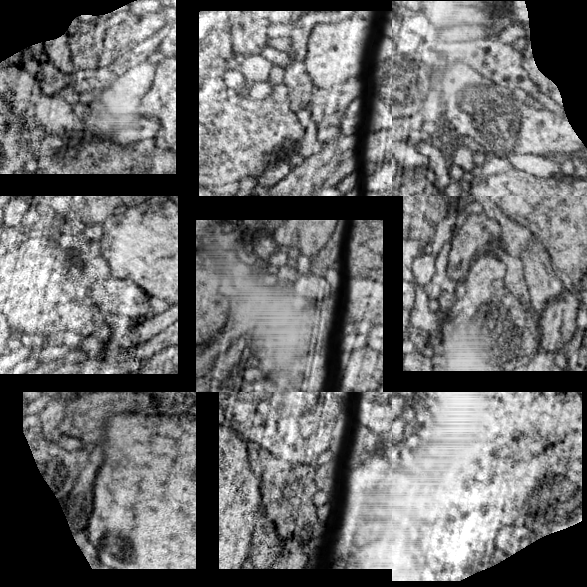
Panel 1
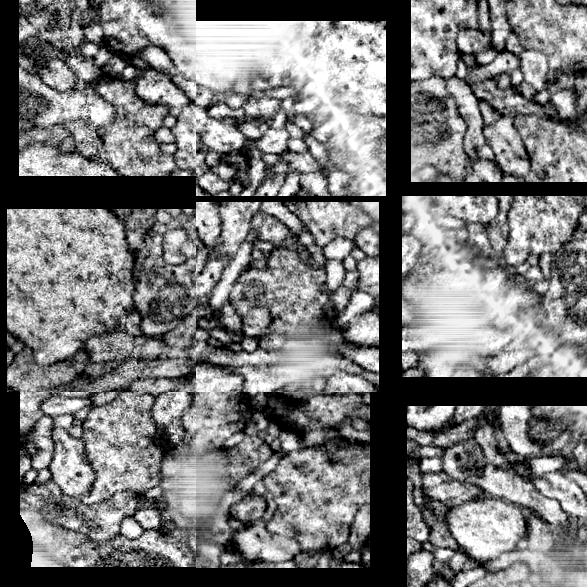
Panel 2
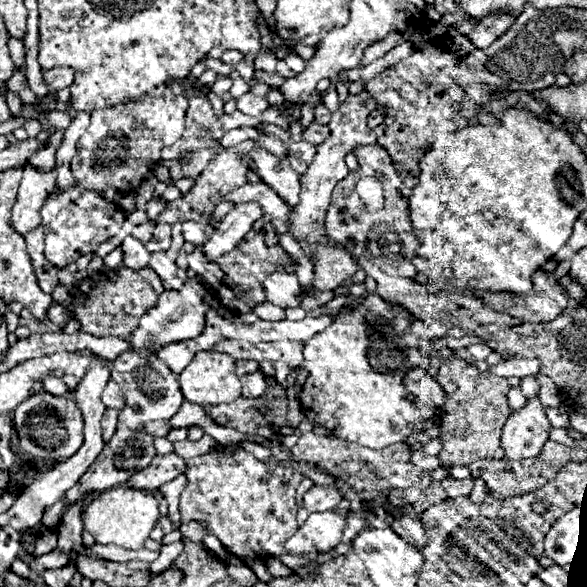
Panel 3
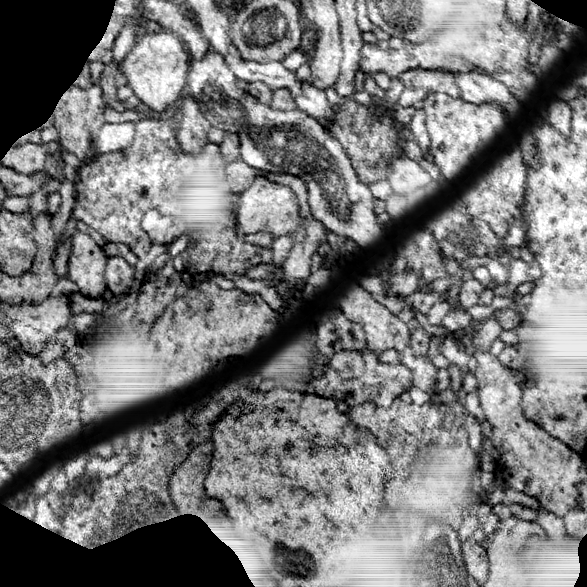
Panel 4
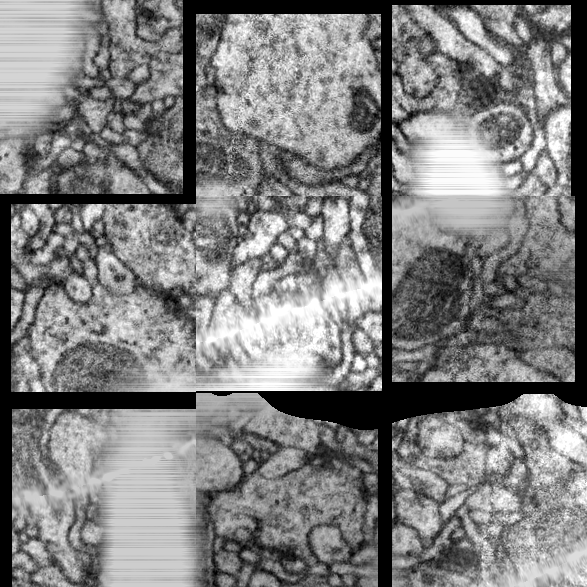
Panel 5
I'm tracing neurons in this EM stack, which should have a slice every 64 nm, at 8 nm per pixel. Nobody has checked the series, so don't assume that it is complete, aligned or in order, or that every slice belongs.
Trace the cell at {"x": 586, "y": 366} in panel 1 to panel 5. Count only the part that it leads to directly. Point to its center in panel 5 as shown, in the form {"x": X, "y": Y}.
{"x": 78, "y": 287}

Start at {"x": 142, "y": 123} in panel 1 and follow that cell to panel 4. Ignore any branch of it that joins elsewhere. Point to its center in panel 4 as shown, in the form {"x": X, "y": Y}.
{"x": 118, "y": 274}

